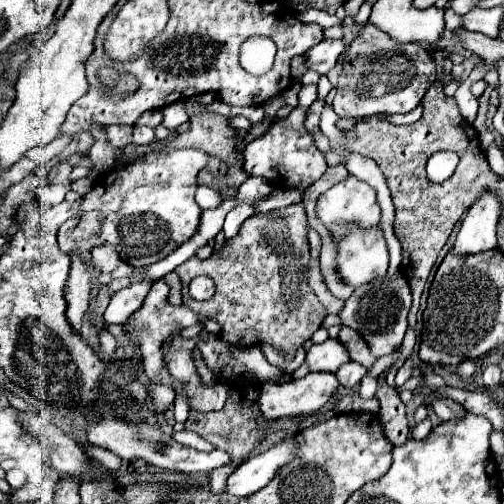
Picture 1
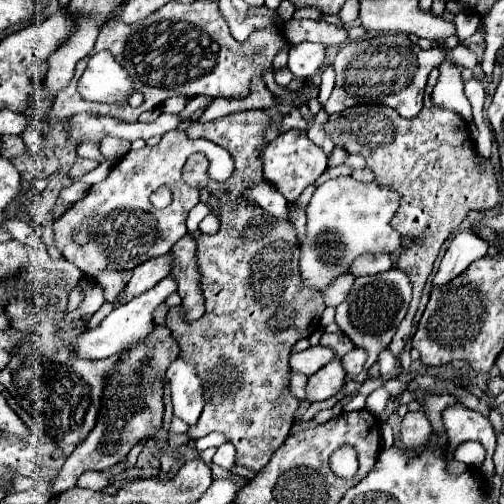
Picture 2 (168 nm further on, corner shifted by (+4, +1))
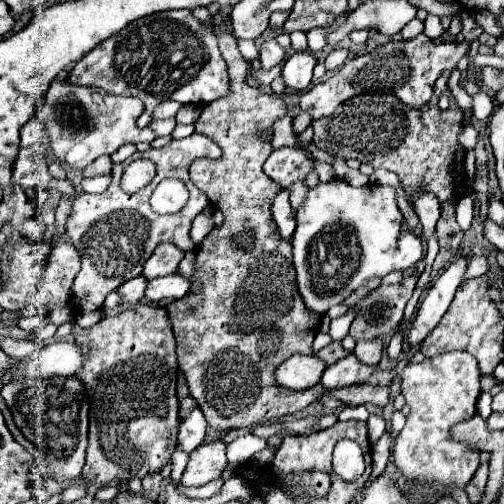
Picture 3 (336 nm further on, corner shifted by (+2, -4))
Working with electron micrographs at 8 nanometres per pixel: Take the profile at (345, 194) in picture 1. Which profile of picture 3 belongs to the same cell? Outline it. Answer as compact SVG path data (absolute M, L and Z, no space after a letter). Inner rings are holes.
M341 179L319 183L311 187L307 199L297 209L297 229L293 233L293 265L297 271L297 289L303 297L305 307L315 315L325 315L329 307L343 303L355 289L365 285L371 277L385 277L391 271L407 271L417 261L423 259L423 241L401 229L403 215L399 211L395 189L367 183L363 187L353 187Z

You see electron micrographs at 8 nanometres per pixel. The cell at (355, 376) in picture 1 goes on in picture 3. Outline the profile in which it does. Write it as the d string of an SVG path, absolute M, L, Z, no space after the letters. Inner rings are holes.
M361 339L357 341L357 347L353 353L361 359L361 363L379 363L383 349L385 349L383 339L369 339L369 341Z

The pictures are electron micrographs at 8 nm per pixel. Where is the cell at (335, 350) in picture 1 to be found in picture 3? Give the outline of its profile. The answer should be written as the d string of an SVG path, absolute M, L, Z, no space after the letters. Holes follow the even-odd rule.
M293 355L275 369L275 383L289 391L303 391L321 381L325 365L315 355Z

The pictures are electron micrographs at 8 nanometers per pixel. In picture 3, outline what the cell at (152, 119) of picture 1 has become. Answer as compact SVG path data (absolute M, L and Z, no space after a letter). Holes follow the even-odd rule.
M161 119L161 121L151 121L151 127L155 129L157 135L171 135L175 129L175 119Z

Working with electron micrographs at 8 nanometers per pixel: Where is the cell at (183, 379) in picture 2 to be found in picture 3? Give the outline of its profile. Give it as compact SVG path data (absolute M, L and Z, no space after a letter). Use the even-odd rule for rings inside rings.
M193 409L179 427L179 447L185 453L191 453L193 449L197 449L203 439L205 439L205 429L207 429L207 421L201 413L201 409Z

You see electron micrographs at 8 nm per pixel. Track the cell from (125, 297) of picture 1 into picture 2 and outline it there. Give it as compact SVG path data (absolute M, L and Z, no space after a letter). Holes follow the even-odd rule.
M171 254L151 258L151 260L143 262L143 264L139 264L137 268L133 268L133 278L119 292L115 306L121 306L121 304L133 300L135 296L143 294L145 290L153 288L161 278L165 278L169 274L169 268L171 268Z

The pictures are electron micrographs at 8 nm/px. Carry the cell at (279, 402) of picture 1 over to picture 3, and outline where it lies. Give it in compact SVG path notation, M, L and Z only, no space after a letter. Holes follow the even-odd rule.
M351 353L345 359L329 365L325 369L321 385L325 389L335 389L335 387L367 383L367 379L373 375L373 371L375 371L375 365L365 365Z

